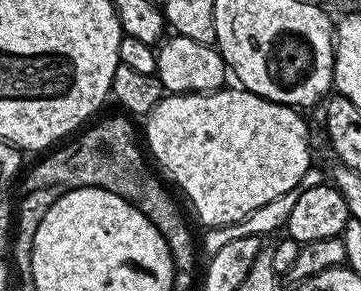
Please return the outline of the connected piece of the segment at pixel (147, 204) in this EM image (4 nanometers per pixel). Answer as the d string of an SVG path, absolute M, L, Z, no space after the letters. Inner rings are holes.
M119 114L112 116L111 119L99 118L94 121L99 123L91 122L81 133L75 134L69 141L43 154L39 158L43 159L30 172L29 170L25 172L25 175L27 174L25 190L36 191L49 187L55 189L99 187L108 189L108 193L116 193L116 197L124 197L124 201L140 209L140 213L144 213L144 217L148 217L148 221L156 225L156 229L168 245L177 274L190 275L194 271L194 235L190 232L181 209L166 192L165 185L150 172L151 164L144 154L139 132L138 135L134 132L133 125L129 123L131 120L125 114Z

